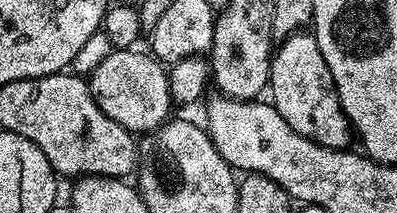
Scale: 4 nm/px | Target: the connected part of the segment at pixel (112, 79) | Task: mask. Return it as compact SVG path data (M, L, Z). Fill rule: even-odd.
M139 49L113 50L88 75L90 93L100 109L132 133L153 133L171 118L170 77L167 68L153 54Z

